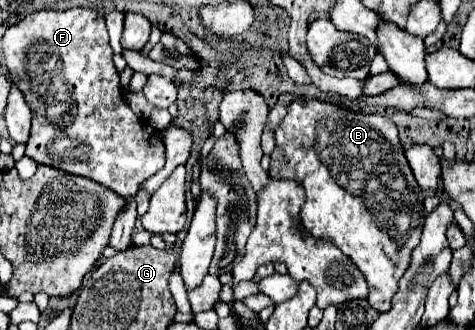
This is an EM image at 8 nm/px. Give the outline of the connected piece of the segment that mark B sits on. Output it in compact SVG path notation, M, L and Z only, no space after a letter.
M297 99L289 105L287 109L287 115L285 119L281 121L279 129L275 131L275 151L271 153L271 169L269 169L271 177L281 177L281 179L297 179L299 183L303 183L305 187L305 193L307 193L307 201L305 205L301 207L301 223L307 231L313 233L315 239L329 239L333 241L345 255L349 255L353 259L353 263L357 265L357 269L365 275L367 279L367 285L369 285L369 305L377 311L389 311L389 301L391 297L395 295L395 289L397 289L397 283L395 283L395 261L387 255L387 253L411 253L417 243L419 243L419 237L421 237L421 225L423 225L423 219L425 219L425 209L423 209L423 191L419 189L413 173L411 173L411 167L405 159L405 153L403 153L403 147L399 143L399 135L397 135L397 127L393 121L389 121L387 117L381 117L381 115L363 115L363 113L353 113L353 111L347 111L339 105L333 105L329 101L319 101L319 99Z

